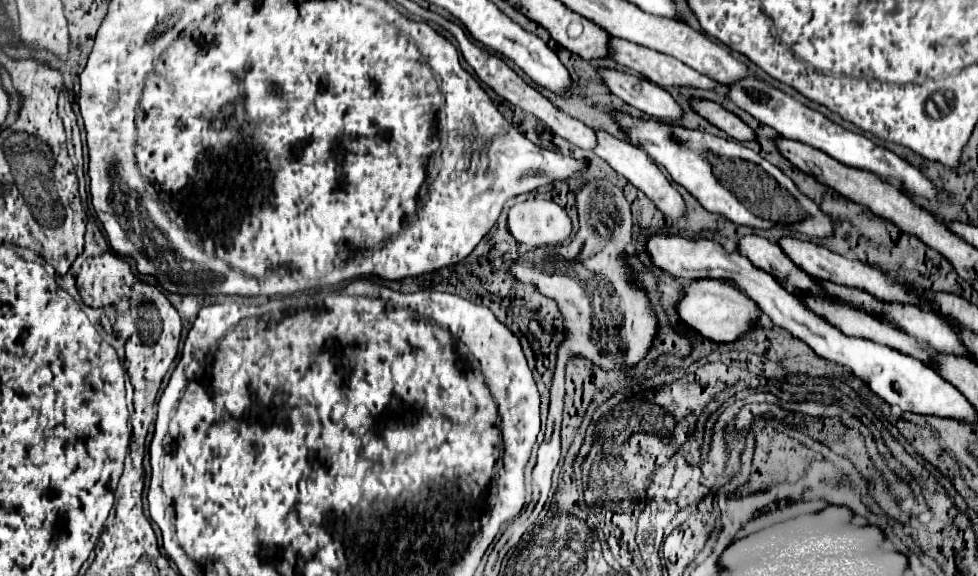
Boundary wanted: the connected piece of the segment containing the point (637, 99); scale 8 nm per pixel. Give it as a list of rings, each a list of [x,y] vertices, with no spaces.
[[[600,70],[600,76],[604,84],[608,84],[612,94],[622,98],[626,104],[638,108],[646,116],[666,120],[666,122],[682,120],[684,110],[664,88],[640,76],[630,76],[616,70]]]

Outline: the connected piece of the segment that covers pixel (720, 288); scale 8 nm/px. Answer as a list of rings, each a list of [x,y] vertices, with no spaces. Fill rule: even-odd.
[[[708,278],[690,282],[678,304],[680,318],[690,328],[694,328],[702,336],[716,340],[716,342],[732,342],[740,334],[744,334],[752,326],[752,320],[756,318],[756,310],[758,310],[758,306],[736,286],[732,286],[730,282],[708,280]]]

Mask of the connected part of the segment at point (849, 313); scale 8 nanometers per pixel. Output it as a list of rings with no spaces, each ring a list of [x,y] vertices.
[[[802,296],[804,304],[810,304],[810,308],[816,308],[820,316],[828,316],[836,328],[844,328],[844,332],[852,332],[852,336],[868,336],[870,340],[876,340],[878,344],[888,344],[890,348],[896,348],[908,356],[916,356],[918,360],[928,360],[924,352],[920,354],[920,348],[912,344],[912,336],[896,332],[892,326],[886,326],[884,322],[878,322],[876,318],[848,308],[844,304],[828,304],[826,300],[812,300],[810,296]]]

